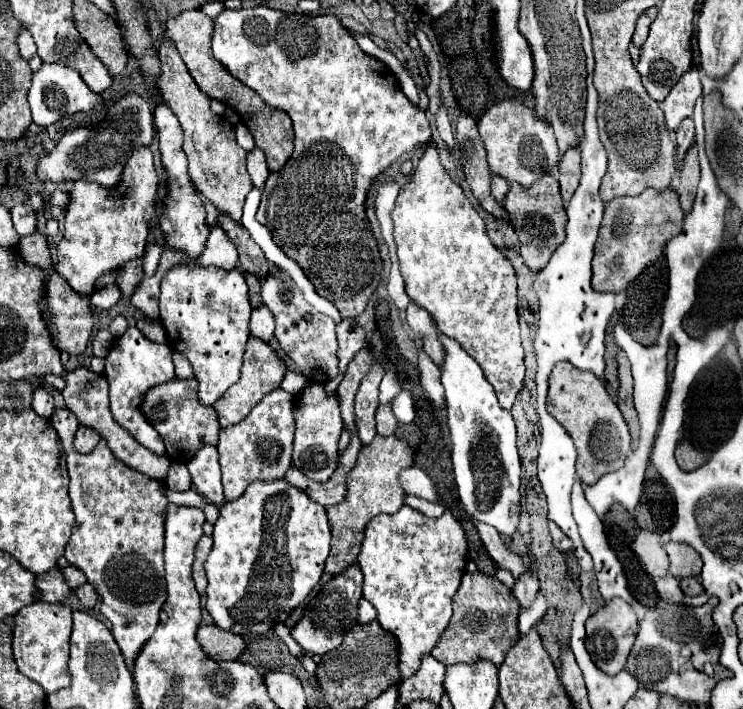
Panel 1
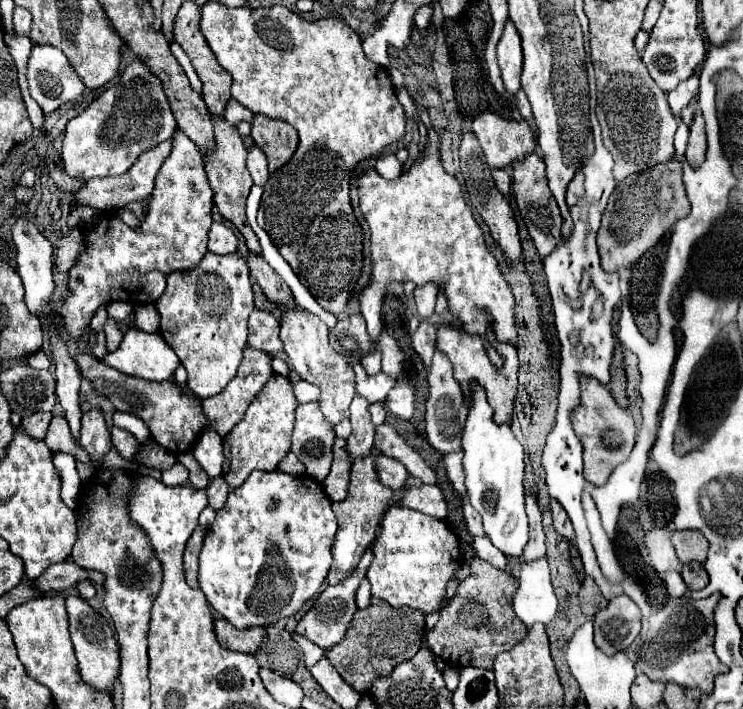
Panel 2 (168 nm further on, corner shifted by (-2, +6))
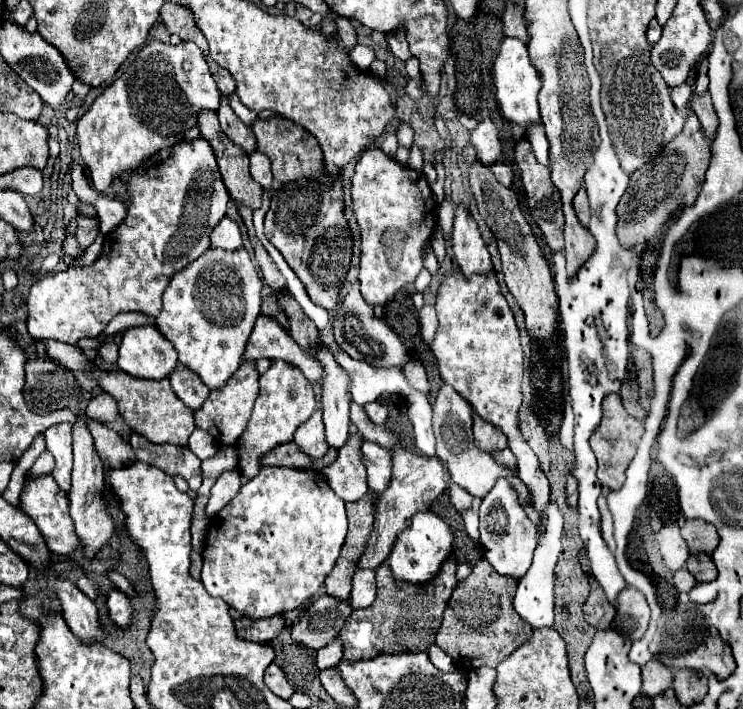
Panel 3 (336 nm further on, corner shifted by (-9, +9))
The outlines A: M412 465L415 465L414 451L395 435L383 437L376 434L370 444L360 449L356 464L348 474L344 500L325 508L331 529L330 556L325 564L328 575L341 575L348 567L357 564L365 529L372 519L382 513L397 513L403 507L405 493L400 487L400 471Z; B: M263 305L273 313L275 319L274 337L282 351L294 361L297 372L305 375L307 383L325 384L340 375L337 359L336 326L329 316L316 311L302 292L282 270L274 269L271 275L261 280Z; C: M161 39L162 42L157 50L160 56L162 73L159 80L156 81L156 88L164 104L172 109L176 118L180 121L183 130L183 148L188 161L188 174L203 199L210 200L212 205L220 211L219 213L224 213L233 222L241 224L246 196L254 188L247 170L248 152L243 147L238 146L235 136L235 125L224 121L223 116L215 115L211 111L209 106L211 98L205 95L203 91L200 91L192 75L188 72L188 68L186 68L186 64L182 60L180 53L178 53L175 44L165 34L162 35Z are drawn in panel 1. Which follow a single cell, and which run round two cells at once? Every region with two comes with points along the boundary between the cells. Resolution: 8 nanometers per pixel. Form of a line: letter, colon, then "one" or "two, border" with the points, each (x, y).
A: one
B: one
C: one

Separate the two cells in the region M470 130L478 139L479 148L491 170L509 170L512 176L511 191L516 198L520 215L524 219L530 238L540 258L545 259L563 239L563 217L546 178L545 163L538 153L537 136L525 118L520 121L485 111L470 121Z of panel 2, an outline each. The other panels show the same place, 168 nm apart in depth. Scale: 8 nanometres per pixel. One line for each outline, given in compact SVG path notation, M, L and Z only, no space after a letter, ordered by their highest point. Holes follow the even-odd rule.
M485 111L470 121L470 130L478 139L479 148L491 170L502 168L512 171L514 162L520 162L531 154L538 153L537 136L525 118L520 121L504 117L496 112Z
M535 153L520 162L514 162L510 174L512 176L511 191L516 198L515 200L520 210L520 215L522 219L524 219L536 252L543 260L554 251L558 242L563 239L561 230L563 217L561 216L560 209L548 184L542 155Z

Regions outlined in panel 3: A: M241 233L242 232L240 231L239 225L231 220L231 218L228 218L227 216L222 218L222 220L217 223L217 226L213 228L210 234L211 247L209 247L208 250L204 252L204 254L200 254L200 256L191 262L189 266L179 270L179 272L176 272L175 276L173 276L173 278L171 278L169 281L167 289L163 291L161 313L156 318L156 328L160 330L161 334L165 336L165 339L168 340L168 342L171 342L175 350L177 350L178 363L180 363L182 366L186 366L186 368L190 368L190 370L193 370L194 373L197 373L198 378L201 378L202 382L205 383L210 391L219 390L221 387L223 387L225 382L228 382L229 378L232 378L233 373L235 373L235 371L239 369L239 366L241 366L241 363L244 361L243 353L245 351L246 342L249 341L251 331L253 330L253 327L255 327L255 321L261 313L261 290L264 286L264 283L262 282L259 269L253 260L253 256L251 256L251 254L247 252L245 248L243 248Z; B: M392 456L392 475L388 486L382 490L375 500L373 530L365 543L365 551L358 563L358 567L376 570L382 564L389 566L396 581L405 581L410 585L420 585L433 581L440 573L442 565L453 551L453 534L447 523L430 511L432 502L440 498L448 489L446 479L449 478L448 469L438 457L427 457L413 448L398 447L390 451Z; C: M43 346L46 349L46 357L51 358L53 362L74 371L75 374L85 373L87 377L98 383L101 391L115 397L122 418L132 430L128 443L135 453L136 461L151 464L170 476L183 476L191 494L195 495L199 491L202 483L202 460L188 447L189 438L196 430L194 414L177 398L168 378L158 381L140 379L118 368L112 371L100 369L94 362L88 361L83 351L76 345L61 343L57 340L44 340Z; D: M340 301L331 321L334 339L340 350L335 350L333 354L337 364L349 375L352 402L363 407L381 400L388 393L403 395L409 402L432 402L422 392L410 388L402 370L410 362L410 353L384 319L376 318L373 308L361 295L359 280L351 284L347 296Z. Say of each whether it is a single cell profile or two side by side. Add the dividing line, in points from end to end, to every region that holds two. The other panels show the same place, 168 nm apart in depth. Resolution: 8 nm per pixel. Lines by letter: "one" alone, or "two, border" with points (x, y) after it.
A: two, border (211, 247), (228, 250), (242, 247)
B: two, border (429, 511), (419, 511), (412, 517), (409, 525), (393, 542), (392, 549), (383, 563)
C: two, border (131, 431), (136, 431), (155, 443), (187, 446)
D: two, border (340, 349), (343, 349), (355, 359), (373, 366), (399, 367), (401, 369)

